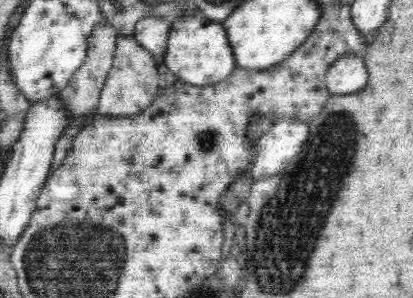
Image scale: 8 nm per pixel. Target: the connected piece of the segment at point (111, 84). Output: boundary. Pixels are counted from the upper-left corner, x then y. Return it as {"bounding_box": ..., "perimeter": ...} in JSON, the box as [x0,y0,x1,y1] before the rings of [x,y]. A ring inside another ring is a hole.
{"bounding_box":[98,38,159,118],"perimeter":[[[117,38],[114,58],[109,74],[101,90],[98,105],[98,117],[128,118],[139,115],[153,102],[159,88],[158,64],[151,53],[138,45],[135,38]]]}

